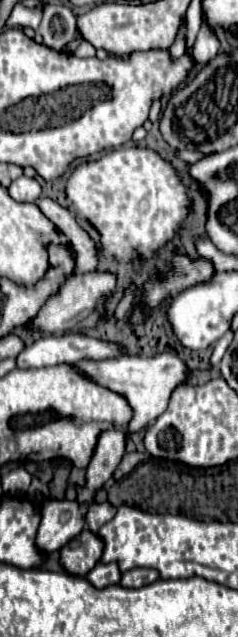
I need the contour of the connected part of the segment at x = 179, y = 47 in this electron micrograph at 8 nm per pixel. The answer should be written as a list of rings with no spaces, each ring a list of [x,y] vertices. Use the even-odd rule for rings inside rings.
[[[185,16],[183,17],[183,20],[184,20],[184,23],[179,30],[176,41],[170,48],[170,54],[172,55],[172,59],[178,59],[185,52],[186,35],[187,35]]]

